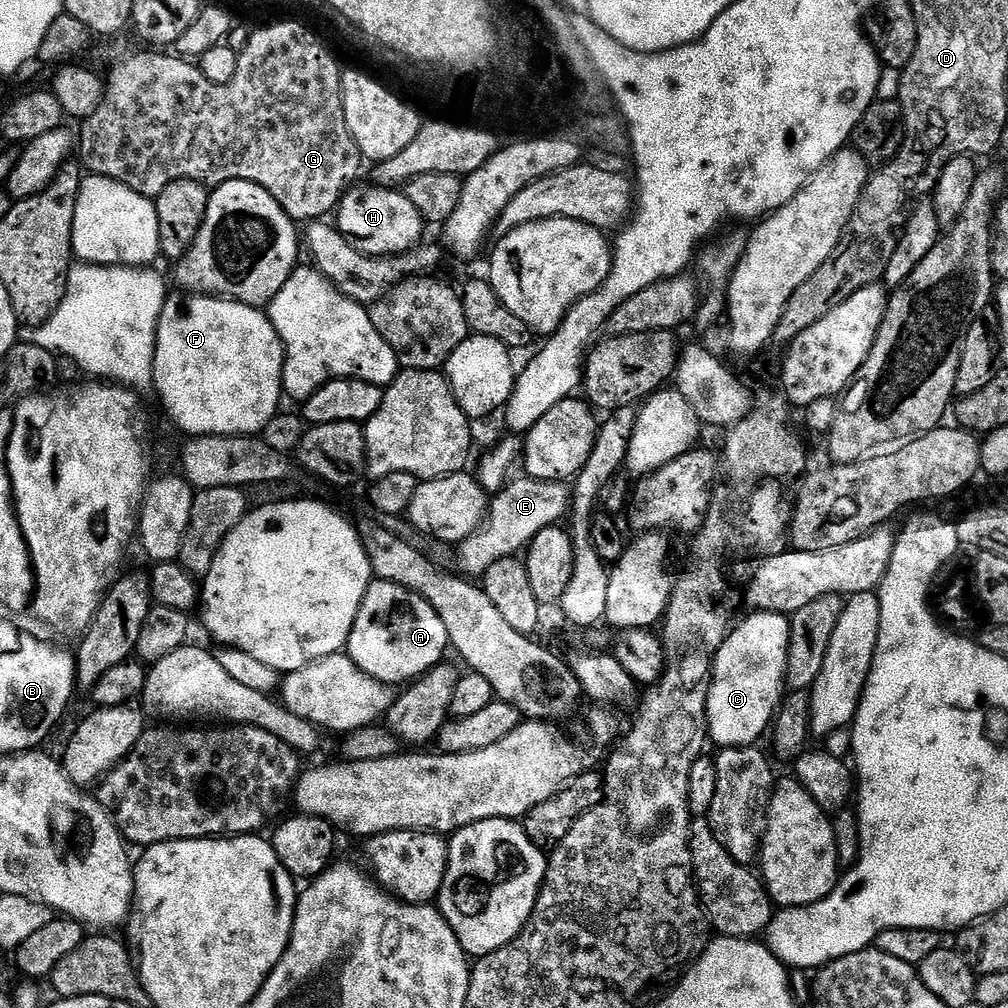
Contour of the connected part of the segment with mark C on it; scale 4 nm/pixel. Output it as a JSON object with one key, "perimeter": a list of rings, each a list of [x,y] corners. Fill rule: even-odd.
{"perimeter":[[[759,610],[753,611],[752,616],[748,616],[744,621],[737,623],[731,629],[726,637],[724,644],[717,650],[715,660],[712,662],[712,684],[709,686],[708,696],[708,730],[711,739],[717,740],[720,746],[740,746],[736,744],[752,744],[764,731],[769,731],[770,725],[773,723],[774,717],[777,715],[778,709],[781,707],[782,701],[786,696],[786,681],[788,678],[788,652],[792,649],[792,636],[794,633],[794,624],[788,620],[789,617],[782,612],[762,612]]]}

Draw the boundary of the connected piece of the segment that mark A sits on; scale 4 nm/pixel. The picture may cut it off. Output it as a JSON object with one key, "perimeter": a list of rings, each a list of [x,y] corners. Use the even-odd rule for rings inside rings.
{"perimeter":[[[375,579],[367,588],[350,637],[350,654],[357,666],[389,686],[396,686],[396,683],[404,680],[406,681],[402,683],[411,681],[431,671],[442,662],[440,660],[446,648],[450,646],[448,628],[442,628],[444,625],[440,624],[442,620],[436,618],[440,612],[437,611],[435,603],[431,608],[422,606],[418,601],[418,595],[414,594],[412,608],[404,610],[400,604],[402,589],[403,586],[398,590],[380,590],[380,579]],[[392,606],[400,610],[400,612],[394,612],[394,616],[392,616]],[[372,612],[392,622],[392,630],[394,630],[392,638],[400,640],[398,644],[400,650],[394,650],[396,644],[378,644],[376,648],[372,644],[370,648],[370,614]]]}

